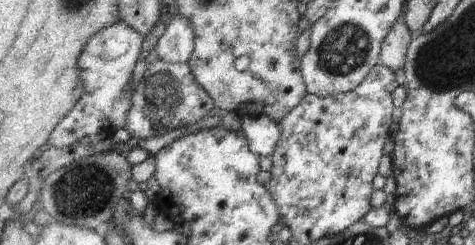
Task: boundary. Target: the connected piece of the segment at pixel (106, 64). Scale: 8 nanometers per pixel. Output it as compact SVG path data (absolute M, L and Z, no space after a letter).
M122 20L103 28L91 38L87 50L83 50L83 58L79 58L79 71L82 72L86 93L79 104L55 127L50 136L50 147L66 149L87 136L97 136L105 130L115 132L117 129L127 128L133 106L121 104L127 96L135 64L139 62L139 56L143 52L143 42L143 35Z

